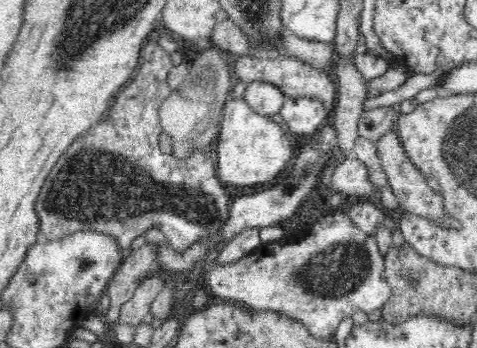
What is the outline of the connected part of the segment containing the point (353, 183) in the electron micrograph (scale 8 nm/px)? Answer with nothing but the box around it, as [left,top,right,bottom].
[331,157,373,196]

